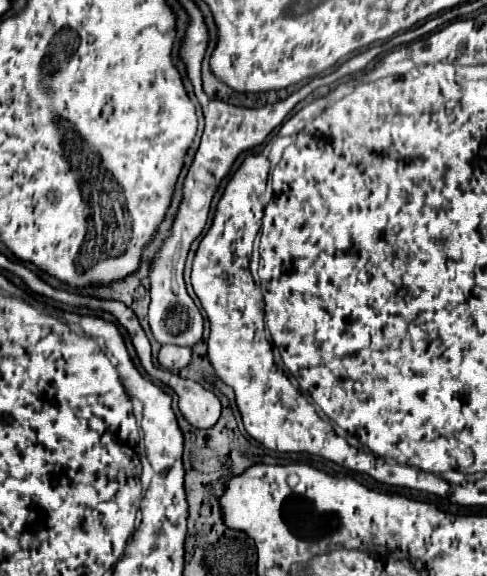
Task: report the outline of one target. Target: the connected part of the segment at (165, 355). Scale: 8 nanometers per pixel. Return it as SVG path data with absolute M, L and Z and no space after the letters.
M161 346L157 362L167 368L167 370L179 370L185 368L191 362L191 350L189 348L181 348L181 346Z

